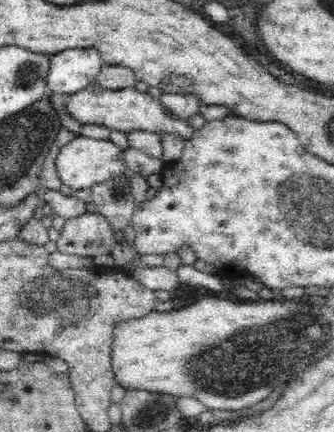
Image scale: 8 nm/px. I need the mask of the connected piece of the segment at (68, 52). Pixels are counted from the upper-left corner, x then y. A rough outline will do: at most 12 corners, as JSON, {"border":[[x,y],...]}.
{"border":[[98,49],[52,55],[50,93],[82,91],[105,65]]}

